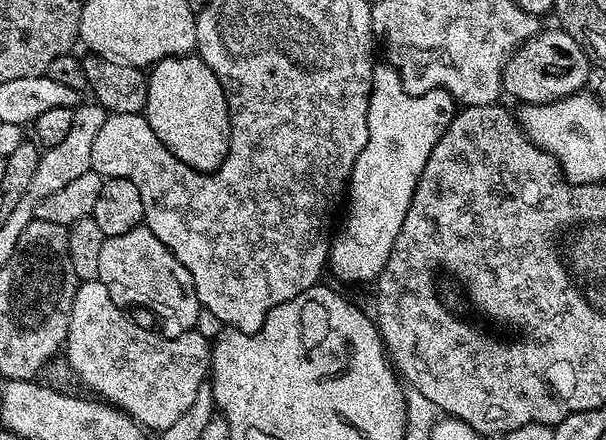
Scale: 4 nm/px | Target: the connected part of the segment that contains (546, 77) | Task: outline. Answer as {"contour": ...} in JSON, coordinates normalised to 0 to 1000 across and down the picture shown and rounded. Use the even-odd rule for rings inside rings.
{"contour":[[[922,61],[894,64],[875,93],[868,93],[842,130],[833,159],[827,198],[832,218],[848,220],[853,234],[868,239],[901,239],[911,230],[926,230],[946,211],[960,209],[972,184],[972,127]]]}

